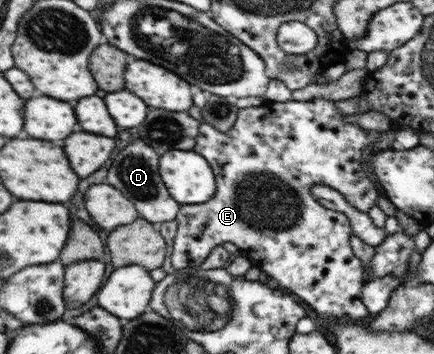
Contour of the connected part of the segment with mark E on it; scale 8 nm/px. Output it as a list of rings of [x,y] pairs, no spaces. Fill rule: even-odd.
[[[315,98],[308,101],[291,99],[281,103],[265,101],[264,104],[258,107],[240,108],[235,124],[227,132],[221,132],[205,121],[201,121],[197,138],[195,138],[196,143],[192,151],[207,159],[216,178],[216,191],[212,199],[201,205],[181,205],[176,218],[178,222],[177,234],[172,242],[172,268],[180,272],[195,270],[209,258],[211,250],[217,248],[217,246],[222,246],[226,242],[230,242],[239,247],[239,251],[252,262],[253,266],[257,266],[261,271],[264,271],[279,282],[281,287],[286,289],[289,294],[306,308],[312,309],[317,314],[317,318],[322,318],[325,322],[352,322],[369,315],[370,313],[366,310],[361,298],[362,289],[365,287],[367,280],[364,278],[363,262],[355,257],[350,246],[352,227],[349,217],[342,212],[337,212],[333,209],[325,208],[325,205],[321,205],[312,195],[311,188],[311,186],[316,184],[333,187],[333,190],[339,191],[350,205],[353,205],[361,212],[367,213],[373,205],[377,204],[377,189],[371,179],[367,177],[365,171],[363,171],[360,160],[365,146],[374,144],[378,134],[381,132],[367,131],[355,123],[343,123],[341,116],[343,114],[339,112],[333,101]]]

